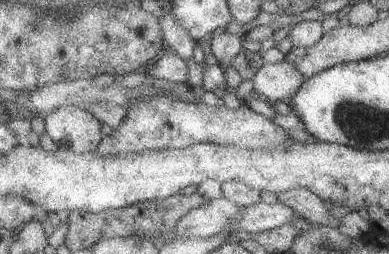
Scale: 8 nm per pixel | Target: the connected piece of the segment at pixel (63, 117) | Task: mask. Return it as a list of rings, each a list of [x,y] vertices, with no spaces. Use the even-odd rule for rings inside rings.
[[[64,106],[61,108],[54,109],[49,115],[44,116],[44,122],[46,123],[46,132],[48,135],[57,143],[60,150],[71,151],[77,154],[93,153],[98,152],[99,145],[105,137],[101,127],[102,122],[90,110],[80,109],[76,106]]]

